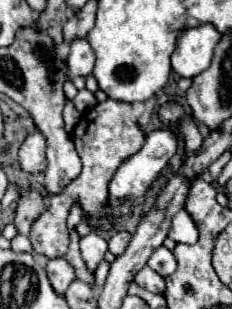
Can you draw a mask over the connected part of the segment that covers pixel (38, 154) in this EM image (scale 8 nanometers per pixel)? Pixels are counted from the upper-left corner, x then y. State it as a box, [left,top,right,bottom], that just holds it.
[19,130,47,174]

